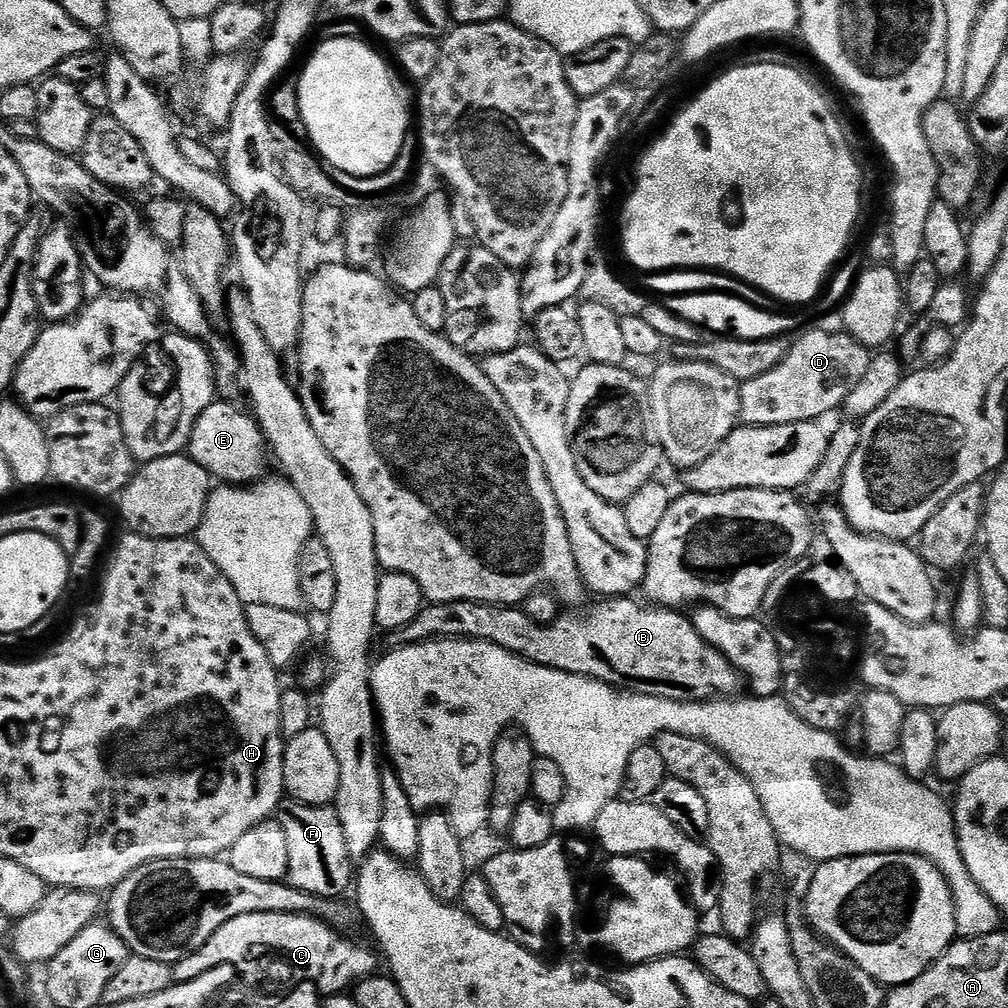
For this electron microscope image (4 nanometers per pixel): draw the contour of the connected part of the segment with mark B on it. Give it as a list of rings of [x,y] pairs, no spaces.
[[[604,598],[596,603],[600,604],[593,608],[565,611],[549,624],[534,622],[520,606],[480,604],[477,600],[429,603],[418,614],[418,618],[414,618],[414,622],[396,632],[387,633],[387,647],[400,650],[407,645],[421,644],[427,640],[485,640],[538,666],[600,680],[617,690],[640,692],[644,696],[675,700],[718,700],[732,698],[739,693],[736,691],[742,688],[740,673],[721,652],[708,646],[683,611],[659,606],[643,608],[642,605],[635,604],[632,598]]]

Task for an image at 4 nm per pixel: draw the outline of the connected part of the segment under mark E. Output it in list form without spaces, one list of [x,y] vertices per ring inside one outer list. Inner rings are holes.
[[[213,402],[196,419],[186,452],[217,481],[228,486],[251,486],[265,475],[264,463],[270,460],[270,452],[251,411],[244,409],[243,412],[232,403]]]

